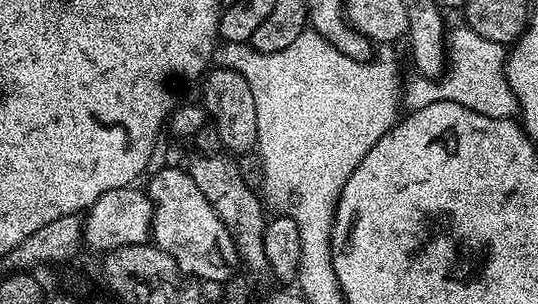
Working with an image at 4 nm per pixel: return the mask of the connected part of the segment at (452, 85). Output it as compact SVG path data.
M460 26L447 38L447 67L440 78L430 78L422 74L414 75L414 80L405 88L406 109L431 106L431 102L450 100L459 106L473 107L479 114L504 120L516 117L519 109L517 99L505 77L506 45L491 42L491 38L474 36L467 26Z

